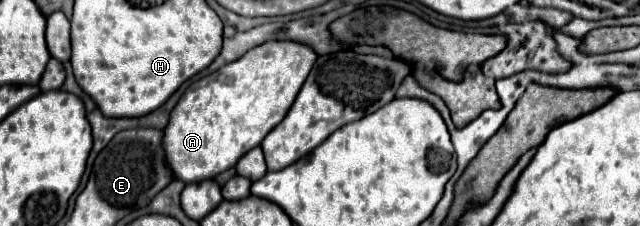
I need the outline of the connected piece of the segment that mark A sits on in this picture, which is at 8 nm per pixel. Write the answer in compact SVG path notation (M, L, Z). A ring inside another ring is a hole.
M290 40L264 42L236 62L192 82L170 112L170 122L164 128L162 144L172 176L184 184L194 184L234 168L286 116L314 62L316 52L310 46Z

